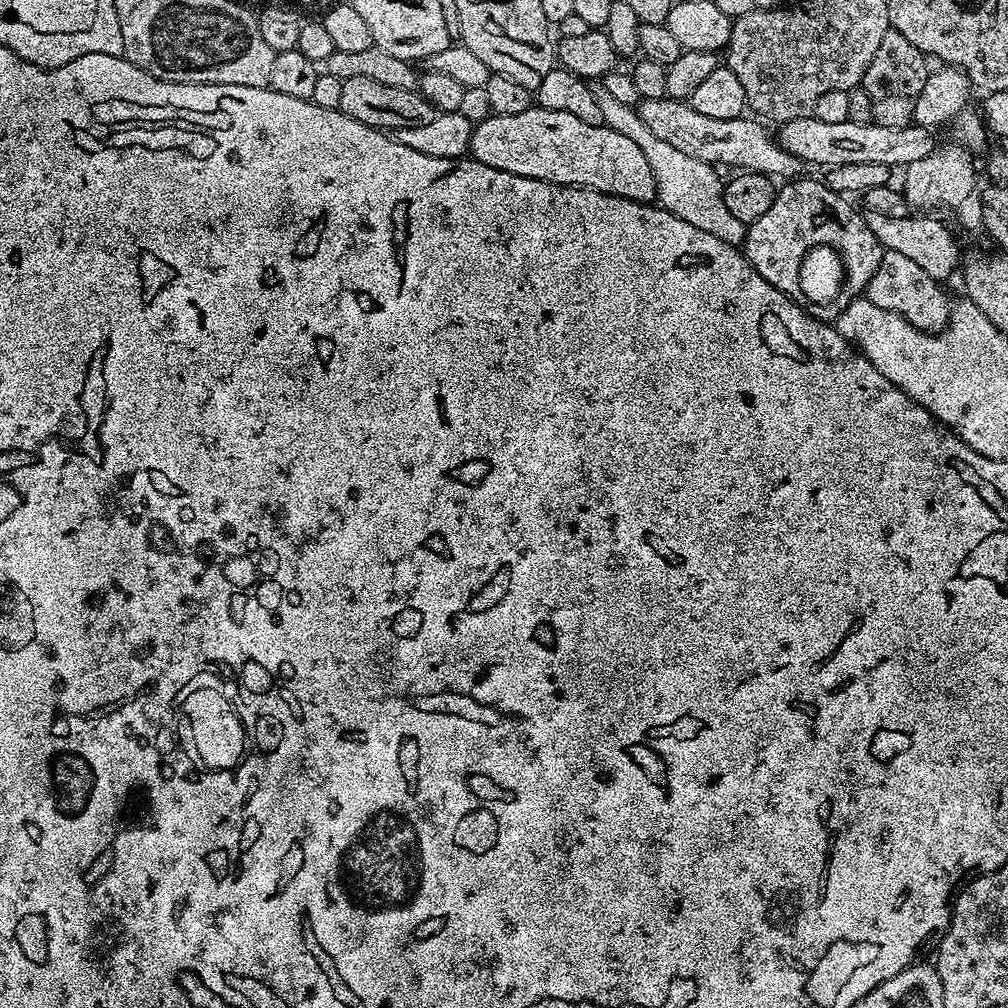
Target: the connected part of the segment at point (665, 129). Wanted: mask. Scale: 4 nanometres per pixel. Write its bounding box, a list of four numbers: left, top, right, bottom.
[635,98,805,178]

